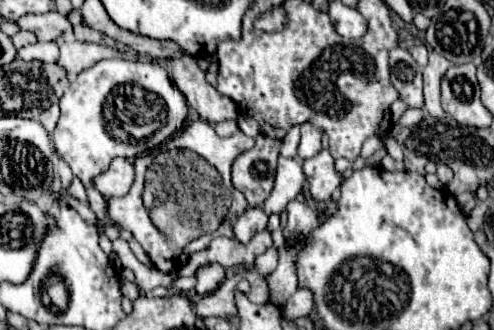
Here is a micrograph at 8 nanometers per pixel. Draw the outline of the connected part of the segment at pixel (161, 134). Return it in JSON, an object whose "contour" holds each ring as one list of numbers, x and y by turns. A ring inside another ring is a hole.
{"contour":[[101,60,95,66,83,70,65,90,65,94,59,100,61,116,57,122,57,128,53,132,53,144,59,156,71,166,73,174,85,184,93,186,93,178,105,172,113,158,135,158,147,148,155,148,161,142,165,142,171,134,175,134,185,118,187,118,187,102,177,92,173,82,169,80,165,68,153,60]]}

